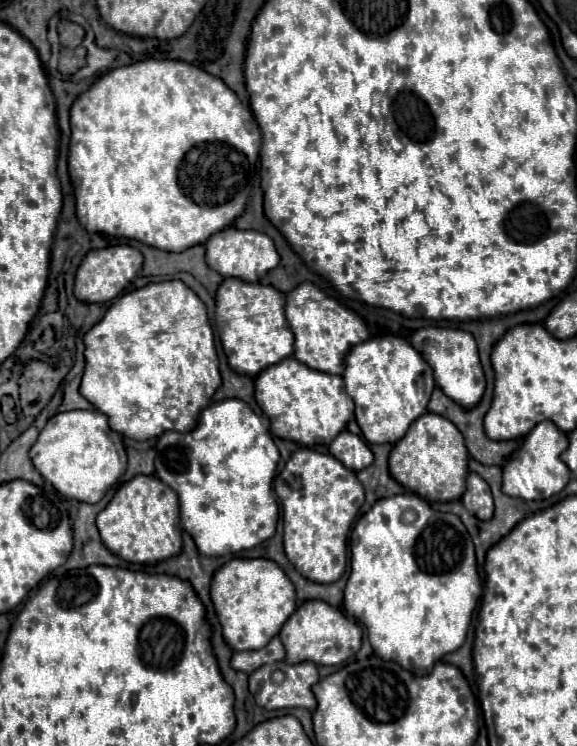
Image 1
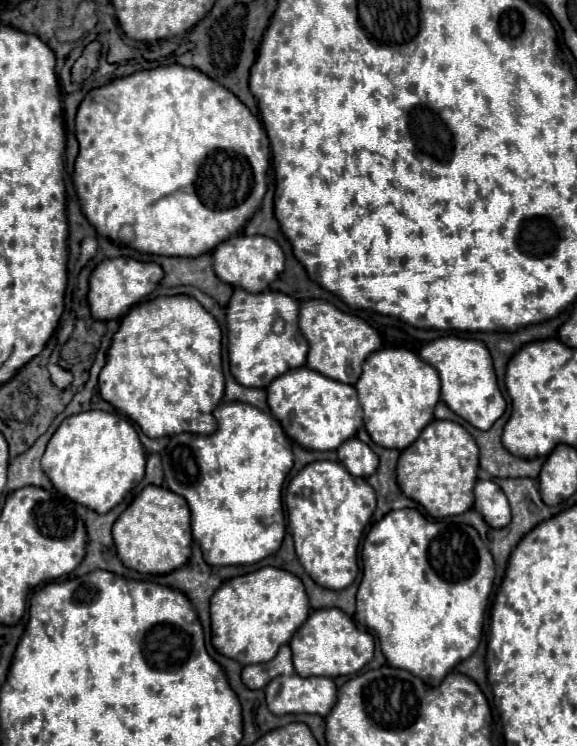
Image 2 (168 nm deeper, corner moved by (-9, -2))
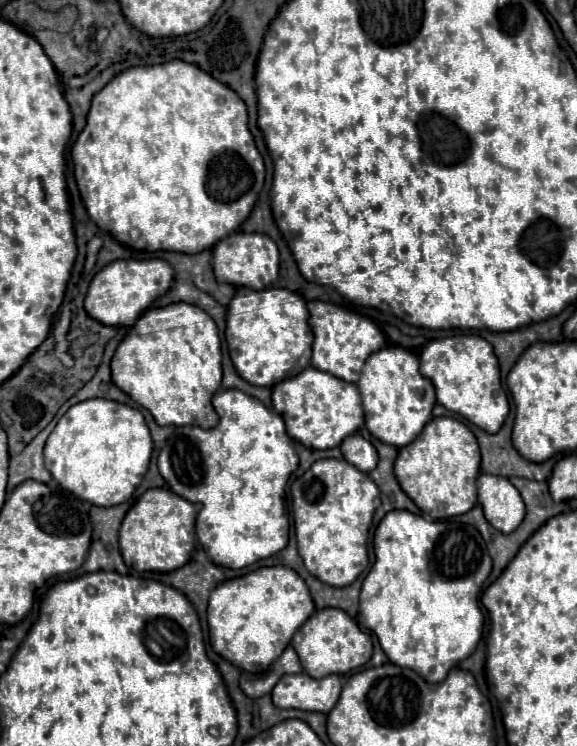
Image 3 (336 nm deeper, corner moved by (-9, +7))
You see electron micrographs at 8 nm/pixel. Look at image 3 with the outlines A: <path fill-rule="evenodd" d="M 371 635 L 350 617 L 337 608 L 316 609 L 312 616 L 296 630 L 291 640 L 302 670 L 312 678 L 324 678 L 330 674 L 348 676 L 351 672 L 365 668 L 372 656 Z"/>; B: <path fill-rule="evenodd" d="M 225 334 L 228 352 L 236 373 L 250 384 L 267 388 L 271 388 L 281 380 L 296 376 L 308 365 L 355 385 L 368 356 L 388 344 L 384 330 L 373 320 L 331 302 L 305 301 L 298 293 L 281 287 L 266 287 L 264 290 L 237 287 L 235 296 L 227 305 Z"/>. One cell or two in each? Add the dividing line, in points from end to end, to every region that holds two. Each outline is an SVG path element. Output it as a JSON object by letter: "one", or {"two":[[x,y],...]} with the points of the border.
{"A":"one","B":{"two":[[307,301],[307,324],[313,336],[310,364]]}}

